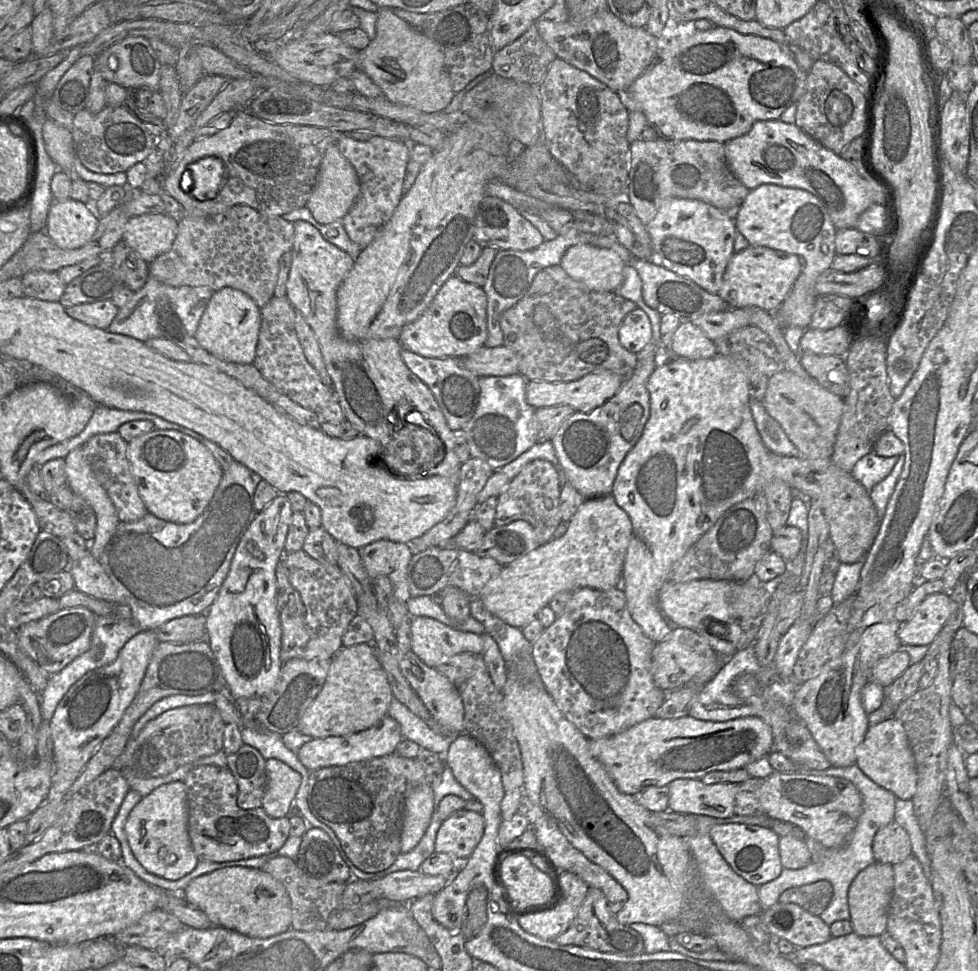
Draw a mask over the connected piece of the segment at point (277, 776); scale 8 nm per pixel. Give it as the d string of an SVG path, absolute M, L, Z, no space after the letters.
M278 759L265 762L267 784L262 808L272 818L288 816L301 784L301 775Z

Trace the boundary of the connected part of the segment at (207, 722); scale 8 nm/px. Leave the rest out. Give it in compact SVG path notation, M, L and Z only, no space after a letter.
M192 704L172 708L147 722L136 738L129 739L113 768L121 773L130 770L140 778L167 775L182 765L222 750L225 725L214 704Z

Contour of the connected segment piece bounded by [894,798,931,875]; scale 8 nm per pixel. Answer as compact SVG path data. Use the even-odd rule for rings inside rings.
M896 799L894 820L908 833L911 841L911 854L918 859L923 871L931 875L931 860L925 848L924 833L915 816L911 800Z

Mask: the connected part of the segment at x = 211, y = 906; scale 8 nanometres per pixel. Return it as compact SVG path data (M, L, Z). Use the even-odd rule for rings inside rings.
M260 868L217 869L192 879L181 894L188 904L204 912L213 926L252 938L269 938L292 929L291 900L284 885Z

